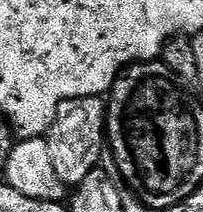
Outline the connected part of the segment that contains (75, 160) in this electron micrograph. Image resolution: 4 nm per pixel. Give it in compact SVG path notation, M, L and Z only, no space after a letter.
M102 97L78 98L77 100L65 100L57 108L57 116L53 120L50 130L45 135L45 141L49 148L49 156L53 160L53 168L57 168L57 176L68 188L79 187L90 173L100 165L99 157L105 154L107 142L107 103Z

